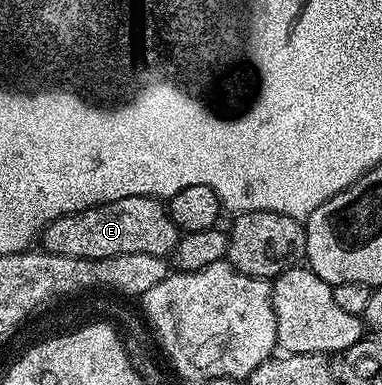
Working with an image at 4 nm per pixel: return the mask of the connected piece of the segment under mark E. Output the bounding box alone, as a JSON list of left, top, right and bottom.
[42,195,181,261]

